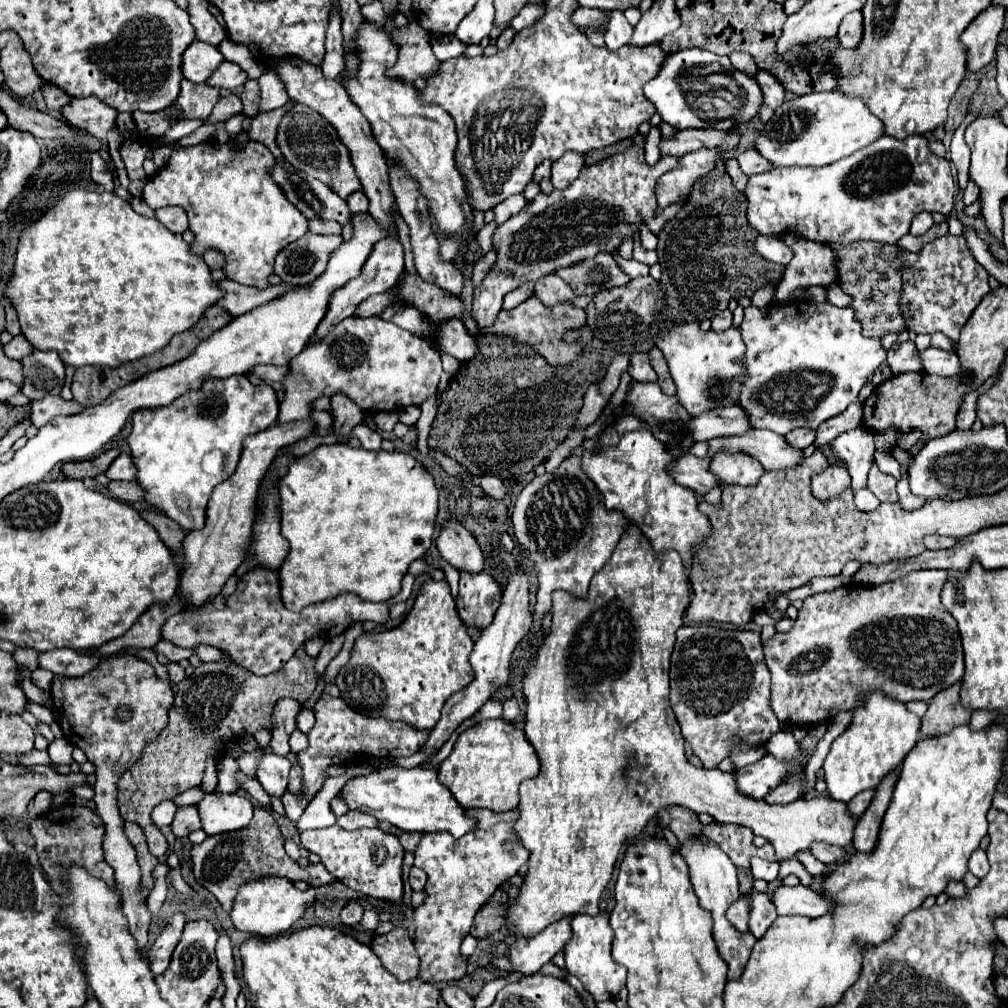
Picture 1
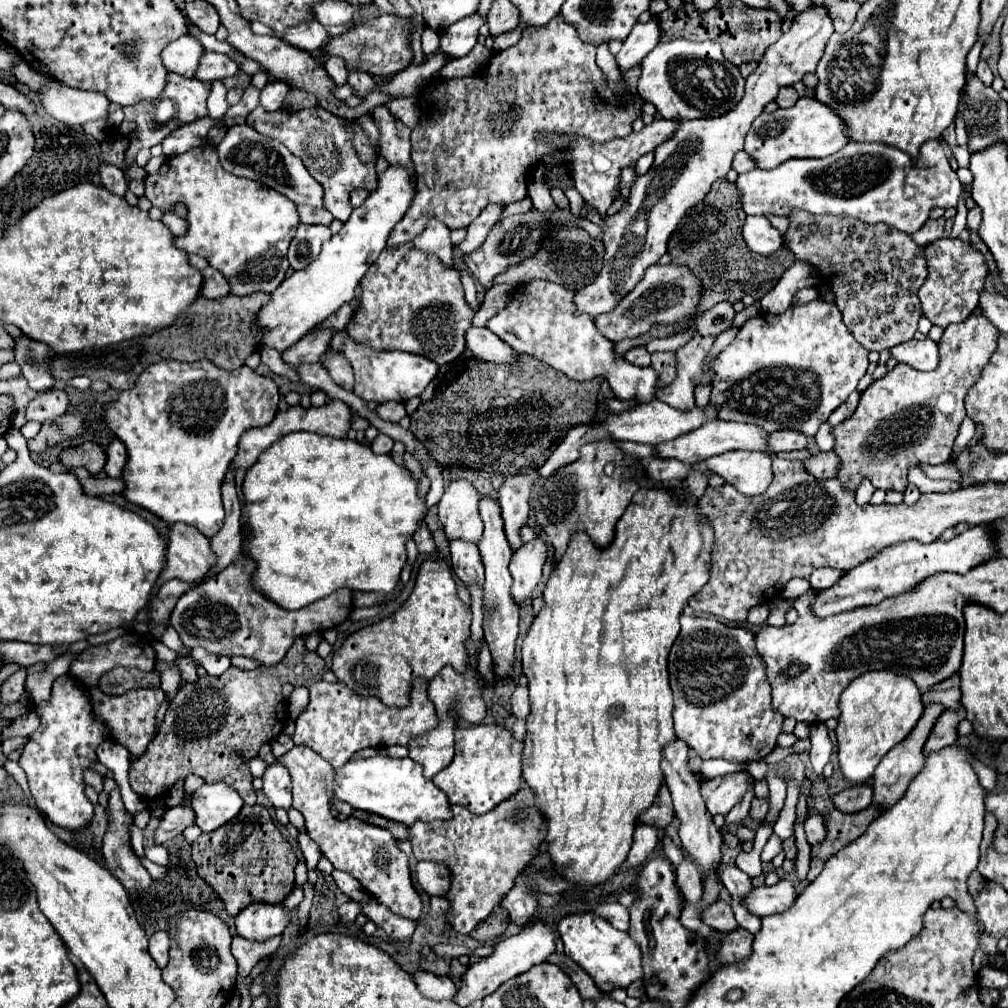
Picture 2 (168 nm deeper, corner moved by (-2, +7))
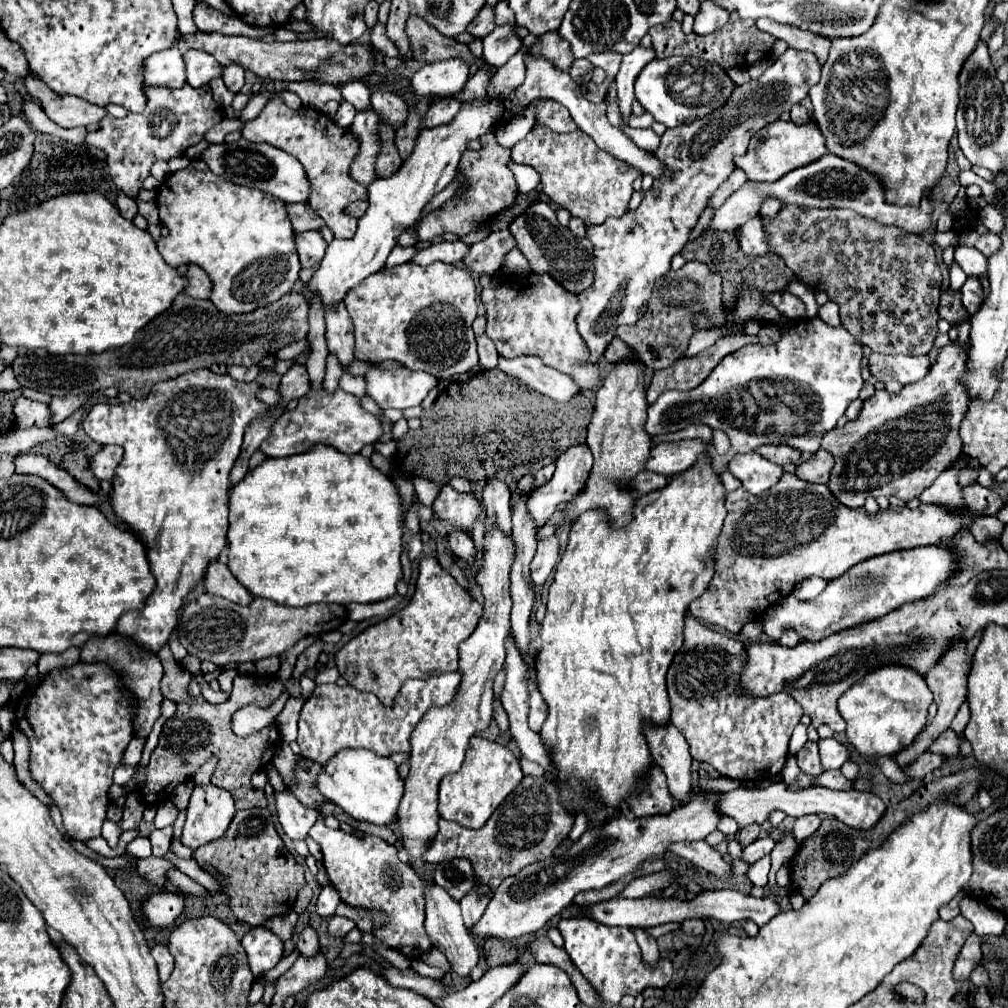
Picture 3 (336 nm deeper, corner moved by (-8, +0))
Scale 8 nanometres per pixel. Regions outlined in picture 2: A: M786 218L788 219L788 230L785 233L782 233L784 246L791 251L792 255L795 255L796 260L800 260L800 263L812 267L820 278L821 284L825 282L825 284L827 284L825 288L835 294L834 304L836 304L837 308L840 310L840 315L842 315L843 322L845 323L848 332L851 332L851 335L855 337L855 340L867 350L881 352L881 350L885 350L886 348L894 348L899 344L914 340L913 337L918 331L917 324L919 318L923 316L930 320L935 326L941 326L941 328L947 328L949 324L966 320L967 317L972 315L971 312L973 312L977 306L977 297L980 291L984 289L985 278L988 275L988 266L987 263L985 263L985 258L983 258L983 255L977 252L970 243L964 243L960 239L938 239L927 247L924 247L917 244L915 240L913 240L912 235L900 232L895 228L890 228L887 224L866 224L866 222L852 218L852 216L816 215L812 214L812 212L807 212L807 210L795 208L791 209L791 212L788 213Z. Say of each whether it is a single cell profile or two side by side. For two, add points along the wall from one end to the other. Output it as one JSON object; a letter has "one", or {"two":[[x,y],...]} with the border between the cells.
{"A":{"two":[[925,247],[923,250],[928,275],[917,293],[923,315]]}}

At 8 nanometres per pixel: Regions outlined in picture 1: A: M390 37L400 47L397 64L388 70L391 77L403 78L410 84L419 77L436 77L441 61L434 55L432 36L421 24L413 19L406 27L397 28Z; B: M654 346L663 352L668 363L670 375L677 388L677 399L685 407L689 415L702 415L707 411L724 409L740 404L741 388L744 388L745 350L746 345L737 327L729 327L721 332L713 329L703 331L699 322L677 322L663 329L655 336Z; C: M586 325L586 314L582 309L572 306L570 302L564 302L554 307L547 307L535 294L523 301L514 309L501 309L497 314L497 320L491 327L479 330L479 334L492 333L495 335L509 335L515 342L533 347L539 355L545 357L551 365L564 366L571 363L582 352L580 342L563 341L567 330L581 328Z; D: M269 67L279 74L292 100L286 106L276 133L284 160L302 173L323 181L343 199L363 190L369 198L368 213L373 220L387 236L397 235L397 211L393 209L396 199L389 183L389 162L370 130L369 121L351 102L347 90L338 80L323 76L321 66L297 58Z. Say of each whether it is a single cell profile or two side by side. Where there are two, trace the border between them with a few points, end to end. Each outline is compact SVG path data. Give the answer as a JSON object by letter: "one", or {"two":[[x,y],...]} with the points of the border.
{"A":"one","B":"one","C":"one","D":{"two":[[292,100],[311,106],[336,130],[336,134],[345,143],[350,154],[362,189]]}}

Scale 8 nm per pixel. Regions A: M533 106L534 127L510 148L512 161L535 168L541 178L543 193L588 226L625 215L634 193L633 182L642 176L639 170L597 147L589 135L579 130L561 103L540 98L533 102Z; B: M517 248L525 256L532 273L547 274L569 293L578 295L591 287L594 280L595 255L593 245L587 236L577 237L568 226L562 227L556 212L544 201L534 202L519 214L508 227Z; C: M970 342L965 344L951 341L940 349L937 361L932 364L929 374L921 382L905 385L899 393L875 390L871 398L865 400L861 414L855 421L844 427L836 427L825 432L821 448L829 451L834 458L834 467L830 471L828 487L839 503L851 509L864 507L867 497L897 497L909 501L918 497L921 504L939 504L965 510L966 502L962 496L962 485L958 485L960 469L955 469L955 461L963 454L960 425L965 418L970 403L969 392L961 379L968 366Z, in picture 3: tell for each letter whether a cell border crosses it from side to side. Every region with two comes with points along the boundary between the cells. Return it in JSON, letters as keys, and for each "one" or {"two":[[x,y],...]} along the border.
{"A":{"two":[[534,126],[536,124],[546,126],[556,132],[578,130]]},"B":"one","C":{"two":[[954,465],[951,464],[918,497]]}}

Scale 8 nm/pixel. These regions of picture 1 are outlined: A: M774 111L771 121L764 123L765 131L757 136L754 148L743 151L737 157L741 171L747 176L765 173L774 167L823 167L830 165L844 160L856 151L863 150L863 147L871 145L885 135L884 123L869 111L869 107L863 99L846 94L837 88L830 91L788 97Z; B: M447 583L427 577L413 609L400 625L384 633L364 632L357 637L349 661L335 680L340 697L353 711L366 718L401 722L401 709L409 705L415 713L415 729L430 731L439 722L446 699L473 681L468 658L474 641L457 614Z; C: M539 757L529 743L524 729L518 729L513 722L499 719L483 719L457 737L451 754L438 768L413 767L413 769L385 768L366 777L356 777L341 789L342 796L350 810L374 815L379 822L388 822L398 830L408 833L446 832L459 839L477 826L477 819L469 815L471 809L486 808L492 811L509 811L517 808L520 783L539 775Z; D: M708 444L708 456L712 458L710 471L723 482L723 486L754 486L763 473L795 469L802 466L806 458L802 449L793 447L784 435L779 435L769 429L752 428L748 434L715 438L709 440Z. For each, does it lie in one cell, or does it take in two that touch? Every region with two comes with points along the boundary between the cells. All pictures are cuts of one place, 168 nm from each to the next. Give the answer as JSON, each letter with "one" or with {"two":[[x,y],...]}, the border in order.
{"A":{"two":[[753,148],[764,157],[774,166]]},"B":"one","C":{"two":[[437,768],[437,778],[469,810]]},"D":{"two":[[710,456],[718,449],[729,451],[741,450],[750,454],[766,471]]}}

